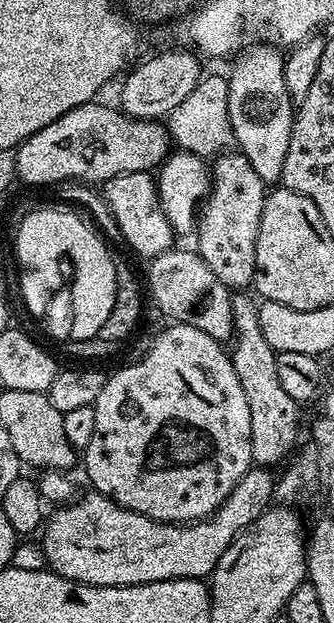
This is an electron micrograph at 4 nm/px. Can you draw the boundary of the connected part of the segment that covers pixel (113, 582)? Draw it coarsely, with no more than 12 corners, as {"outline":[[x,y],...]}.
{"outline":[[253,466],[218,510],[164,522],[99,491],[57,506],[45,564],[88,587],[211,576],[274,499]]}

